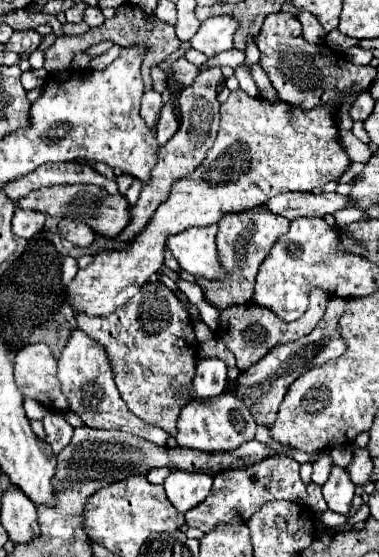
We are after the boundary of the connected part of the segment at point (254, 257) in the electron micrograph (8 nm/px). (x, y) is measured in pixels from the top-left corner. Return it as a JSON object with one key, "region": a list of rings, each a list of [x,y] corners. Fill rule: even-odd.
{"region":[[[256,206],[246,212],[230,212],[230,216],[224,216],[218,222],[216,246],[220,252],[222,266],[230,272],[230,280],[222,280],[214,284],[210,284],[208,280],[198,280],[206,300],[210,304],[216,304],[218,310],[232,304],[250,302],[254,296],[254,282],[256,282],[256,274],[262,260],[268,256],[270,248],[278,242],[278,238],[288,232],[288,228],[290,228],[290,220],[270,212],[266,206]]]}

